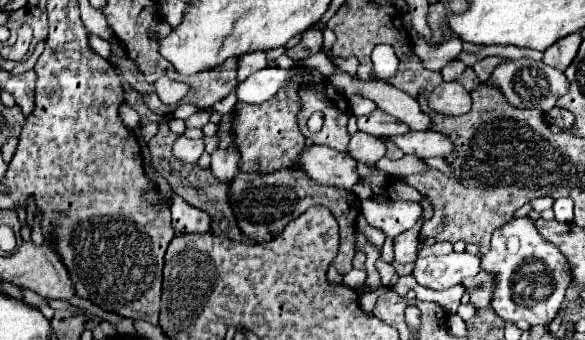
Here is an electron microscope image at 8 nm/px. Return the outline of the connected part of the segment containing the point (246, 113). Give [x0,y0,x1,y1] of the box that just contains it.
[234,87,304,171]

